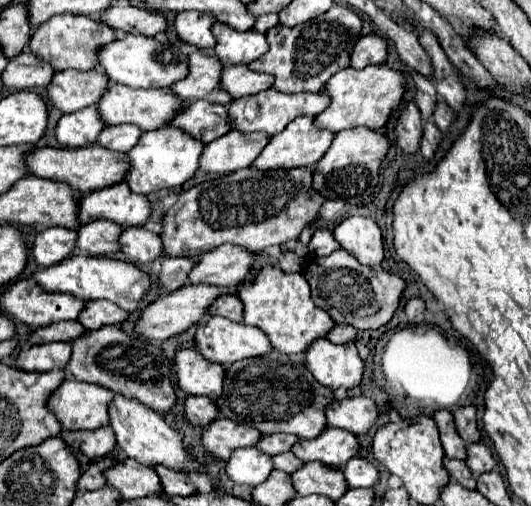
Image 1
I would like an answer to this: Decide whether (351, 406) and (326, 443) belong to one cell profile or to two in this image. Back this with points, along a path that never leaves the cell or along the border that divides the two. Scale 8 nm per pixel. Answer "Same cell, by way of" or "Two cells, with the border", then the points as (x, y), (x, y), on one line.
Two cells, with the border (327, 426), (346, 429), (346, 431), (349, 431), (350, 433), (355, 433), (358, 436)

